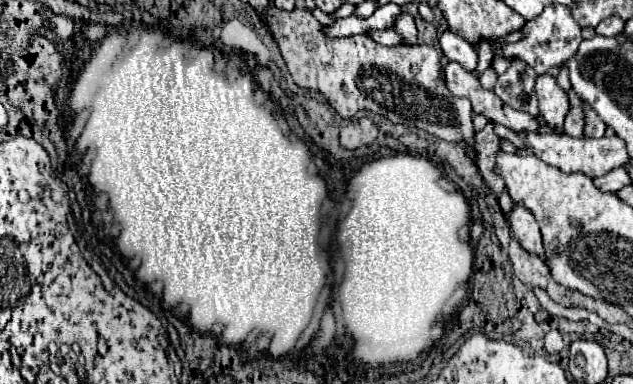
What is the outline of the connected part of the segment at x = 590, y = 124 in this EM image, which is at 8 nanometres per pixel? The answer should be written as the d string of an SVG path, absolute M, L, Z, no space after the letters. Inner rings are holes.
M581 101L581 109L583 109L583 117L585 117L583 137L601 137L605 133L607 125L599 119L599 115L585 101Z

